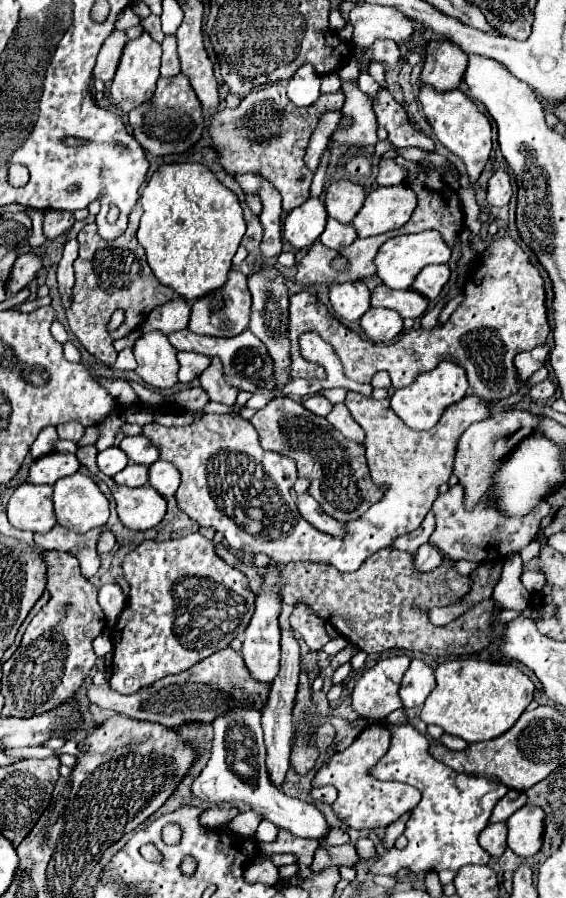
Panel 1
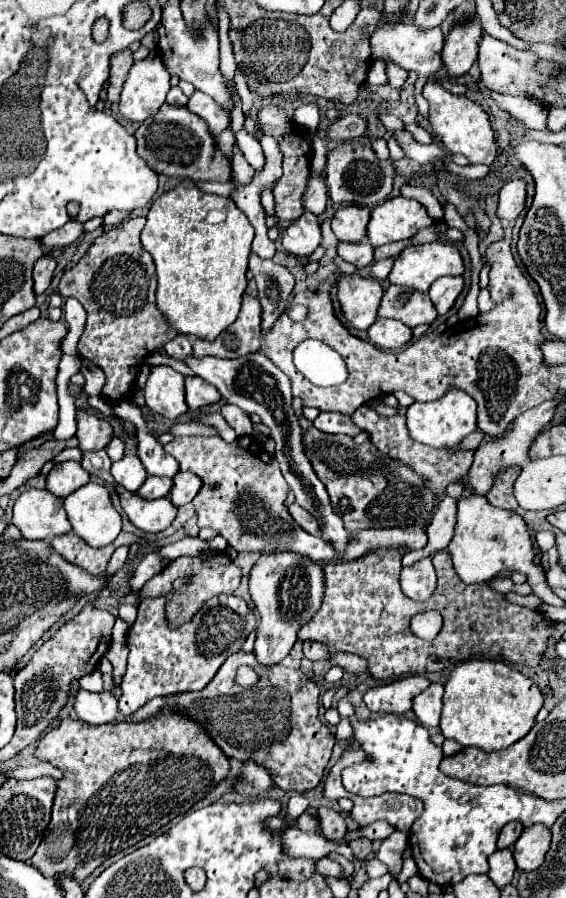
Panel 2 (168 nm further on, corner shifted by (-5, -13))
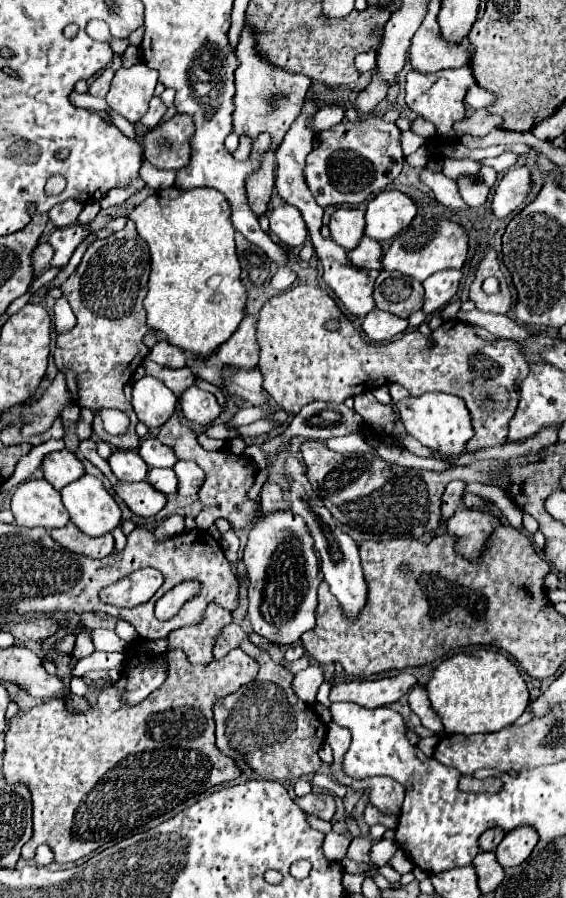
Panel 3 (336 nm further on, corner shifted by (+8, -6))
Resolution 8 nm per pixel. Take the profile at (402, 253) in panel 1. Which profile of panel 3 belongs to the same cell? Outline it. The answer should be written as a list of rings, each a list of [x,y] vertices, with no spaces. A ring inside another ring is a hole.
[[[429,219],[421,225],[421,231],[409,229],[403,231],[399,237],[393,239],[391,247],[383,255],[383,269],[385,271],[399,271],[403,275],[409,275],[417,281],[427,279],[429,275],[443,271],[443,269],[461,269],[467,257],[467,233],[461,225],[447,221],[447,219]]]

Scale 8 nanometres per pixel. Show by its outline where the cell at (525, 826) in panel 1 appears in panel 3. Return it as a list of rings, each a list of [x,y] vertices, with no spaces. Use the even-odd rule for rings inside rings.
[[[517,827],[507,831],[503,841],[497,847],[499,863],[505,869],[521,865],[531,855],[537,839],[539,837],[537,837],[537,831],[533,831],[533,827]]]

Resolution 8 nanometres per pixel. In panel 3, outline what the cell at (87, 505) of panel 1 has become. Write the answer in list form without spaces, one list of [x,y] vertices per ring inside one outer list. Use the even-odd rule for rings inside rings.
[[[83,475],[63,487],[61,499],[71,523],[89,537],[101,537],[121,523],[121,511],[115,499],[93,475]]]

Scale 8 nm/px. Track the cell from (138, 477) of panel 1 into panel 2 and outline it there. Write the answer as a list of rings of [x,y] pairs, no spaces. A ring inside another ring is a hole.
[[[150,476],[144,486],[138,490],[138,494],[146,500],[154,500],[154,498],[162,498],[168,496],[172,490],[172,478],[160,478],[160,476]]]

